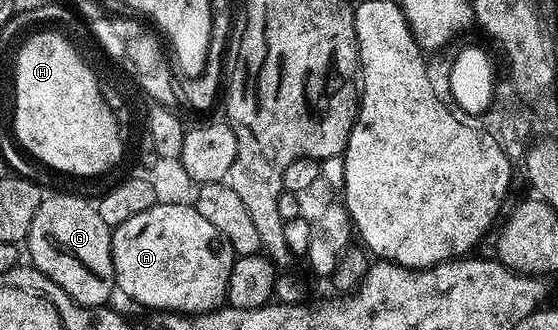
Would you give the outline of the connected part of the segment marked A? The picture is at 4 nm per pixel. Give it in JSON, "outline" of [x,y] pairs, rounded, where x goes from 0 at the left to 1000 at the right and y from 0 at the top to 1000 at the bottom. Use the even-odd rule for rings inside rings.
{"outline":[[[276,621],[204,691],[199,733],[206,870],[253,930],[355,952],[405,912],[421,761],[344,621]]]}

